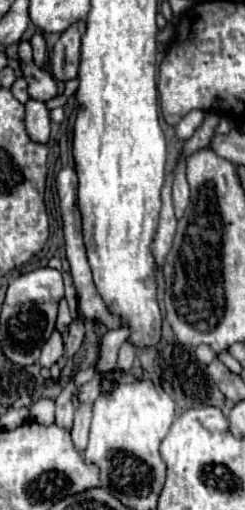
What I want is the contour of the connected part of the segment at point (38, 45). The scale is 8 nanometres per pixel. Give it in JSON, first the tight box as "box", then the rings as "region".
{"box":[32,33,46,67],"region":[[[36,33],[34,37],[32,37],[32,49],[34,49],[34,63],[38,65],[38,67],[44,67],[44,57],[46,57],[46,43],[44,43],[44,37],[40,35],[40,33]]]}

